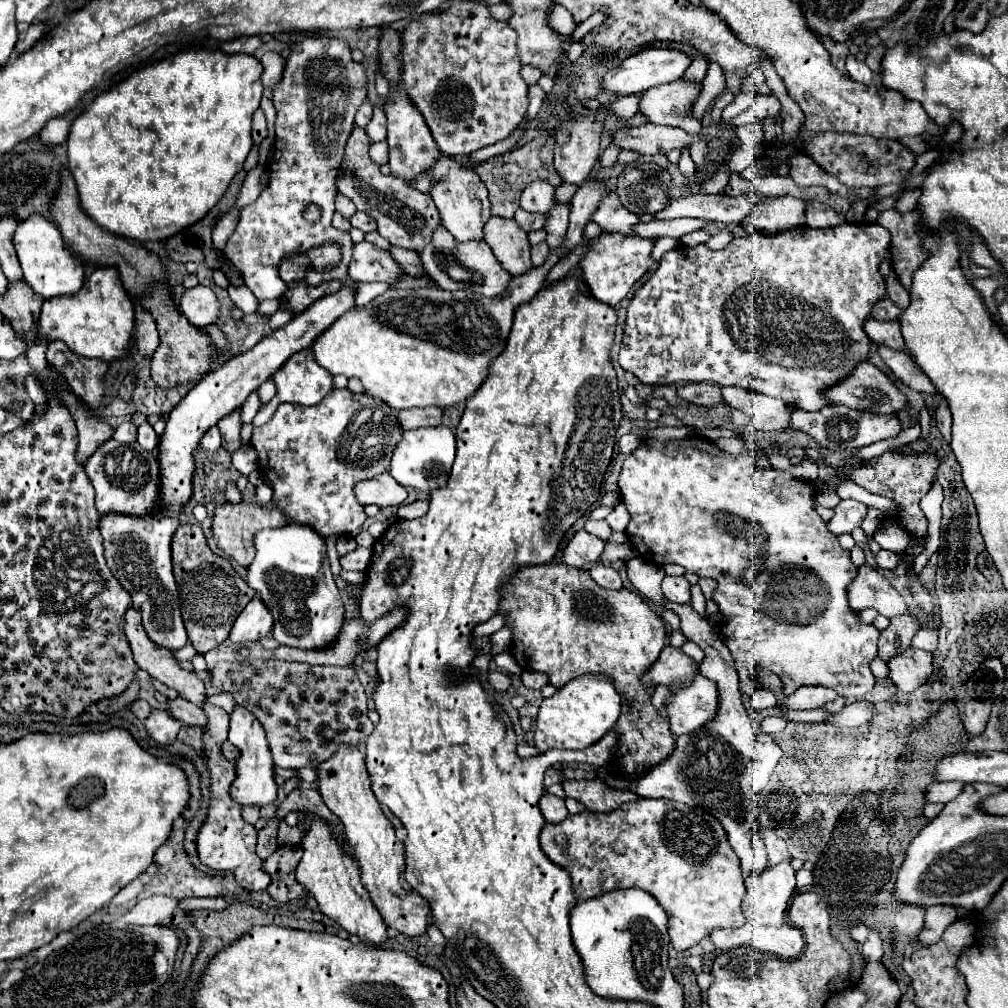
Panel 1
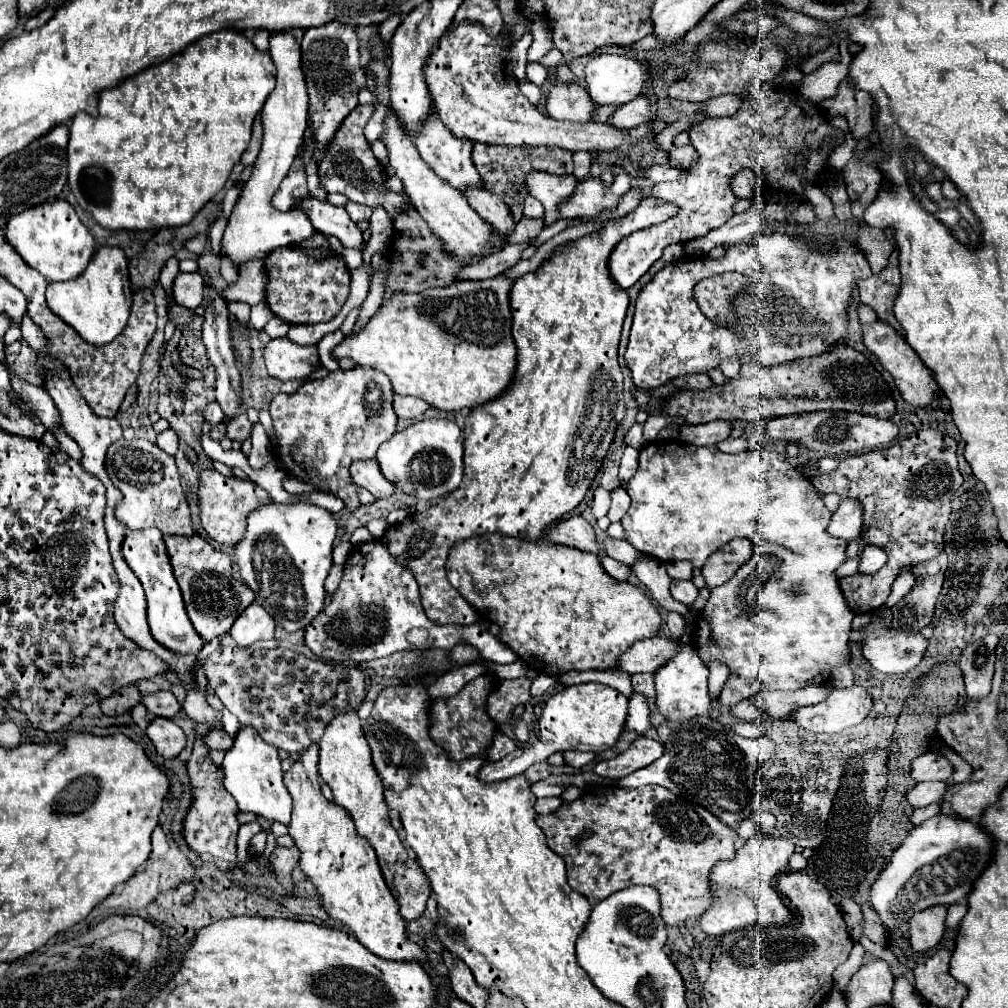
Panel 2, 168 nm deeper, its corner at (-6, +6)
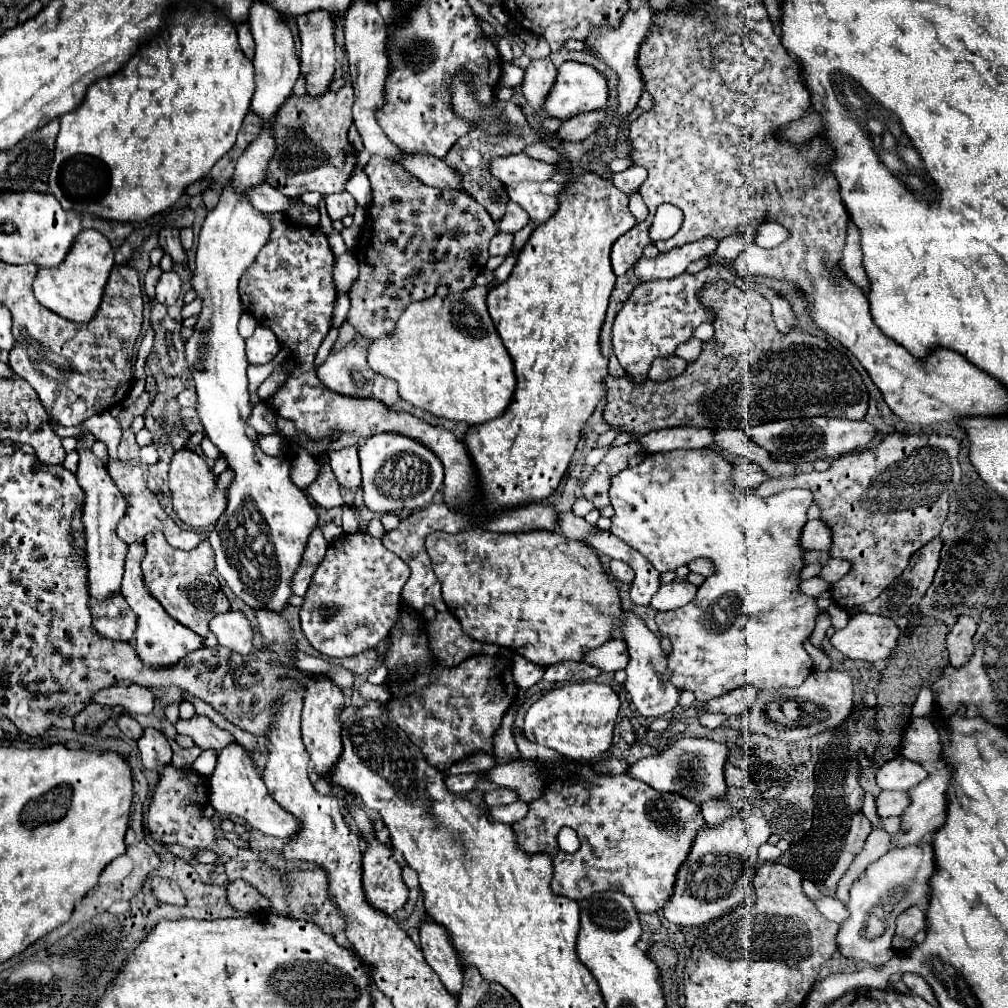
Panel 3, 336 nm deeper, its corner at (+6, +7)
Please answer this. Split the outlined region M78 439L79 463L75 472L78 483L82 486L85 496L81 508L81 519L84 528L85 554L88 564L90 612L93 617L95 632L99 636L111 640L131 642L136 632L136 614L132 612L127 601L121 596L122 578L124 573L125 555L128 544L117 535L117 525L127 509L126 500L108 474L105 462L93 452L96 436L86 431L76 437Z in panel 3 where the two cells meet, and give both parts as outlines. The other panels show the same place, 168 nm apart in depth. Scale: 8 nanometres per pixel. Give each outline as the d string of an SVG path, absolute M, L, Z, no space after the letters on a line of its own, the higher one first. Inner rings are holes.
M86 431L76 437L78 439L79 463L75 472L78 483L82 486L85 496L81 508L81 519L84 528L85 554L88 564L89 593L91 598L108 601L114 596L121 596L122 578L124 573L125 555L128 544L117 535L117 525L127 509L126 500L108 474L105 462L93 452L96 436Z
M123 596L108 601L90 598L90 612L95 632L111 640L131 642L136 632L136 614Z

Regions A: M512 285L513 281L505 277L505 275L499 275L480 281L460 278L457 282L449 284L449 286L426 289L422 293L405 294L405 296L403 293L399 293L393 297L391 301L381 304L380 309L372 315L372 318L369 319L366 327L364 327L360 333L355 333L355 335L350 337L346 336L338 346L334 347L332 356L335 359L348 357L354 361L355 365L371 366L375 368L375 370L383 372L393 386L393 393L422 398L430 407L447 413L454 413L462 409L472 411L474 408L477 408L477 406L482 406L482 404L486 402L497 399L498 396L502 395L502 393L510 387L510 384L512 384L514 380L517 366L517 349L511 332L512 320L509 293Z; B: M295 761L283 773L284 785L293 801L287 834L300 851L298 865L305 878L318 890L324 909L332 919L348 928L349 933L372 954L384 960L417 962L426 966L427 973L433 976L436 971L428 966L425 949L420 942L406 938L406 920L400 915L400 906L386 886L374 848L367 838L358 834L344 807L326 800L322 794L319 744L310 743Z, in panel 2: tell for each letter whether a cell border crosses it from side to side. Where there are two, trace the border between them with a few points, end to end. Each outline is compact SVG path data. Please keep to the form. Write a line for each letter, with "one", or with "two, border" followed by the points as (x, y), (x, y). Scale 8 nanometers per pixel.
A: one
B: one

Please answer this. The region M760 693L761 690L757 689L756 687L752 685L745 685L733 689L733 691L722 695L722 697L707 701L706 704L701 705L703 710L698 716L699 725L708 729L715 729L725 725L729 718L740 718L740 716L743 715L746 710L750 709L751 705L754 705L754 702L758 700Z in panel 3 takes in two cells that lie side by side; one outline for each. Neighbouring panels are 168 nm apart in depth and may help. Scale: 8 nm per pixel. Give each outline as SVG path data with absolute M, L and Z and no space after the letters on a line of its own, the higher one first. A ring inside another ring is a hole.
M745 685L733 689L722 697L707 701L701 707L705 712L722 713L729 718L740 718L751 705L754 705L760 693L761 690L756 687Z
M704 710L701 711L698 718L699 725L704 726L708 729L715 729L723 726L729 720L729 717L727 717L725 714L705 712Z

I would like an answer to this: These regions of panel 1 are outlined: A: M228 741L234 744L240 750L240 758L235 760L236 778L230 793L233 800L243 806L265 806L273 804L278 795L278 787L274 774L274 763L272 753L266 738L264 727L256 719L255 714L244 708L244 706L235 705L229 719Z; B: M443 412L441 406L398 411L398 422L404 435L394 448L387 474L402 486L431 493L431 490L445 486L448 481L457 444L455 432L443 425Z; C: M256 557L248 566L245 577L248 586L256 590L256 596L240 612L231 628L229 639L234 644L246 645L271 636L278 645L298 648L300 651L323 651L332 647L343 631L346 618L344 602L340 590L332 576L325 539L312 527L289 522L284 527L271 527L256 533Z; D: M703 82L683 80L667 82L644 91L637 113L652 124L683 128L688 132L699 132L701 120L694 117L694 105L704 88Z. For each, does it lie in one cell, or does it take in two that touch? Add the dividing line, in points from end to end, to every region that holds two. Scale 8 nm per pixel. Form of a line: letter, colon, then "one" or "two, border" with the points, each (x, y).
A: one
B: two, border (442, 425), (418, 427), (404, 431)
C: two, border (256, 596), (267, 606), (271, 614), (273, 620), (271, 634)
D: one

